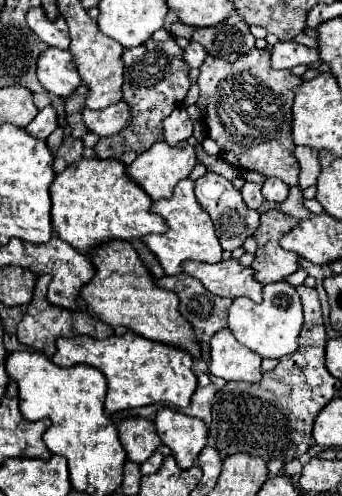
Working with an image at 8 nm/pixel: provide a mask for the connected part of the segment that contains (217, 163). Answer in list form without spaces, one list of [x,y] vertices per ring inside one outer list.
[[[197,142],[195,150],[197,150],[197,162],[199,162],[199,164],[203,164],[209,172],[221,174],[221,176],[225,176],[227,180],[233,180],[233,178],[237,178],[237,176],[239,176],[239,170],[237,170],[235,166],[227,164],[221,156],[209,156],[209,154],[205,154],[205,152],[203,152],[201,142]]]

